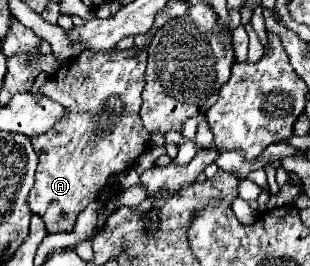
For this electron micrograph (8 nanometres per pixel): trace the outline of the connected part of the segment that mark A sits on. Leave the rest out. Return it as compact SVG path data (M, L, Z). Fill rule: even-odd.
M86 49L52 73L38 91L38 95L50 97L66 109L64 119L32 139L38 153L38 169L28 207L32 215L44 221L46 233L72 231L78 213L98 197L110 175L134 167L138 157L150 147L150 133L146 137L140 119L146 53L132 55L134 49L104 53Z

